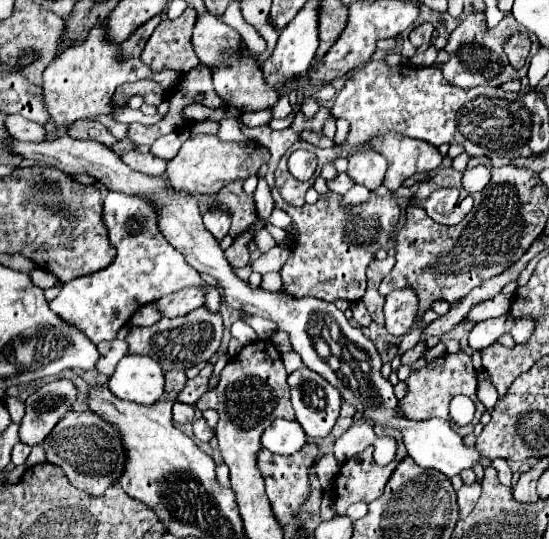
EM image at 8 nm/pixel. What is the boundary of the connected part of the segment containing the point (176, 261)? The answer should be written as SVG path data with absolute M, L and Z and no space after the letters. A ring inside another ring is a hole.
M109 192L103 204L103 224L109 230L109 242L117 250L115 260L89 276L69 280L61 286L61 294L51 300L53 312L69 324L77 324L95 344L113 340L117 330L129 322L139 306L155 302L167 294L187 286L203 286L199 272L189 268L183 254L173 250L159 230L159 216L153 200L139 194Z

